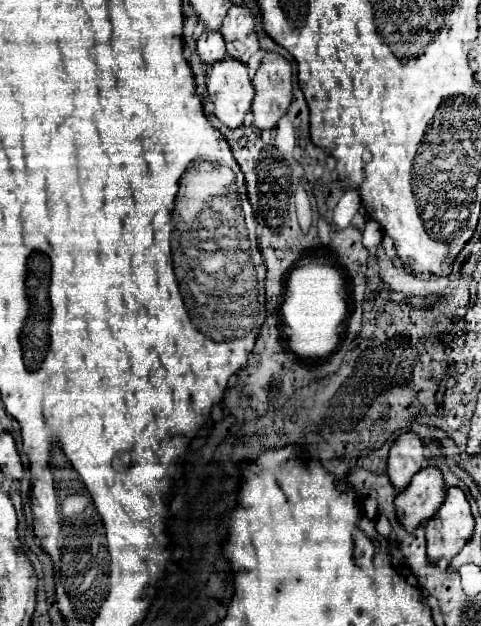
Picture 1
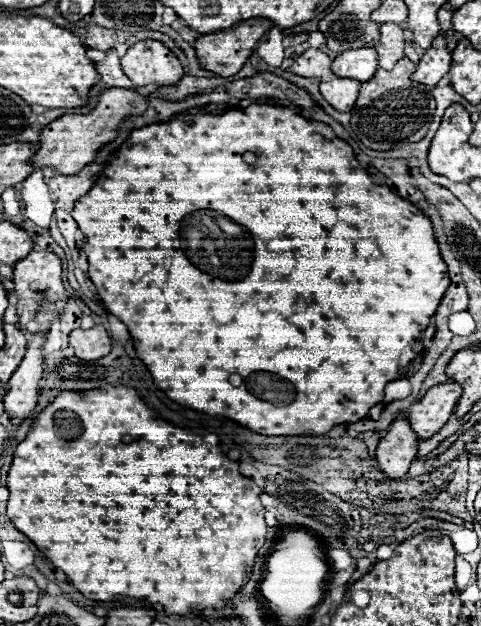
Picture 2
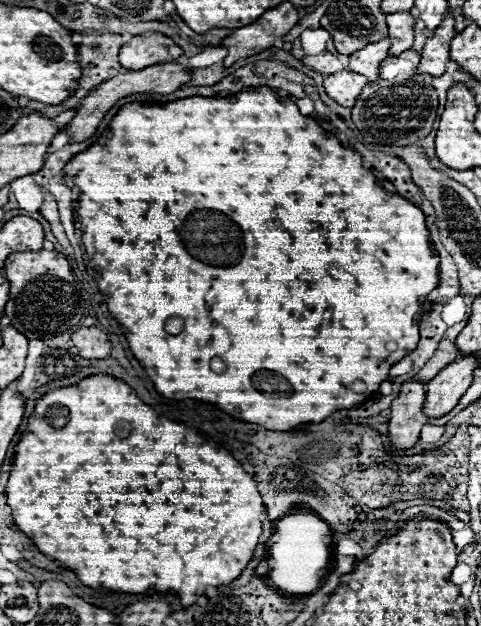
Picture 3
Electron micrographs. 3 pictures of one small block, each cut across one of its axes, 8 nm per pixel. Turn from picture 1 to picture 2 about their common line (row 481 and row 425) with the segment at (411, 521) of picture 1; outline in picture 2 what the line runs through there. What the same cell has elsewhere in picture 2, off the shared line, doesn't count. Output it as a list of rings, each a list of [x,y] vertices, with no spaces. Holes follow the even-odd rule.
[[[444,382],[430,388],[424,398],[408,410],[408,420],[418,438],[426,440],[434,436],[452,416],[460,396],[462,386],[458,382]]]

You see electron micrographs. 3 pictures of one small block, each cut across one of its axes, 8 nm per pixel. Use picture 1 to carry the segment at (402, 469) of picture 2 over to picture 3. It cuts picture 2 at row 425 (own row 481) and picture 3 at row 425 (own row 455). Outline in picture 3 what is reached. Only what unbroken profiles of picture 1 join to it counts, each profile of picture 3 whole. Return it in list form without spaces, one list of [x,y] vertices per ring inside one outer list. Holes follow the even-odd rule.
[[[404,382],[390,406],[390,444],[396,450],[412,448],[418,442],[420,428],[430,422],[422,412],[426,400],[424,386],[424,382]]]

